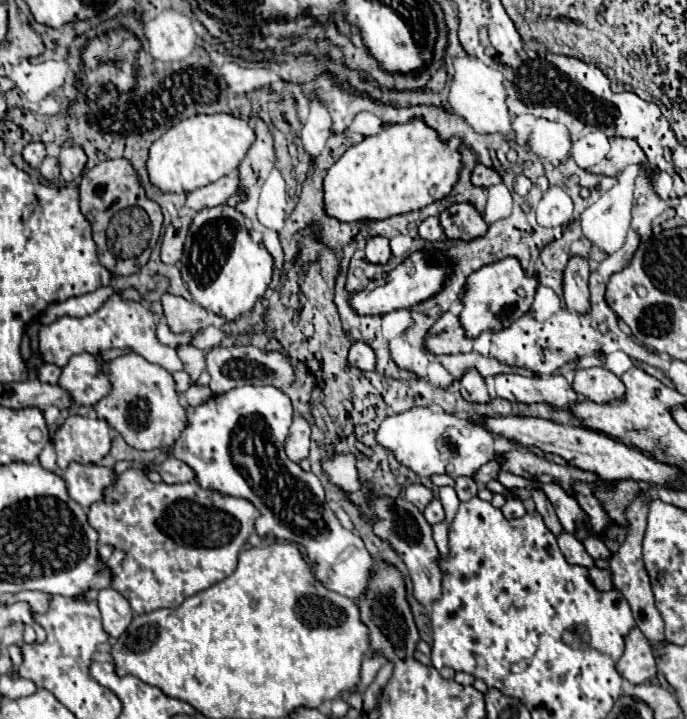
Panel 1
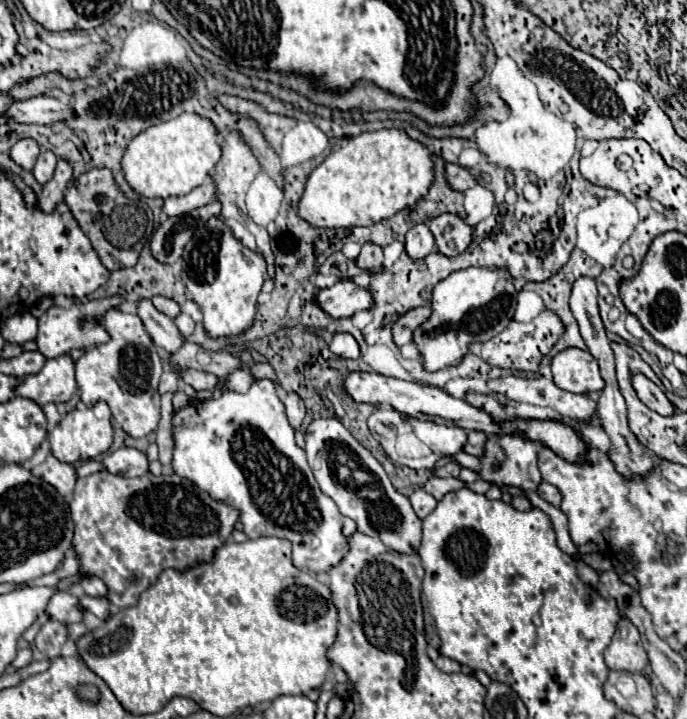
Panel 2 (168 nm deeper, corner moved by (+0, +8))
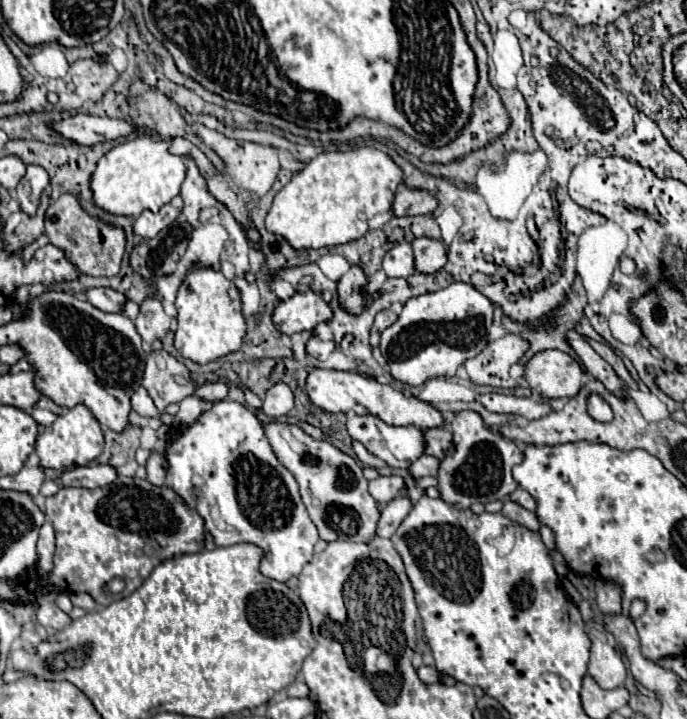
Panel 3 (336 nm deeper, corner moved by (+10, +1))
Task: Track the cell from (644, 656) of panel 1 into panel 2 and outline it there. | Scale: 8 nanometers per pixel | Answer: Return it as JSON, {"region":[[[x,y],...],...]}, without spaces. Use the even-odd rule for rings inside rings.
{"region":[[[620,619],[612,643],[604,651],[606,665],[610,669],[624,669],[630,673],[642,673],[648,665],[648,655],[640,643],[640,633],[628,619]]]}

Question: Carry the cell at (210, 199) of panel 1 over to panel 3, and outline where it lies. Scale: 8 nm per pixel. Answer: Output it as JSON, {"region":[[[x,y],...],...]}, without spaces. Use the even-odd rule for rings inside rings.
{"region":[[[170,204],[162,206],[156,214],[152,210],[144,210],[132,224],[132,232],[134,236],[140,236],[144,240],[150,240],[154,238],[160,230],[164,230],[168,224],[172,224],[176,220],[180,210],[172,208]]]}

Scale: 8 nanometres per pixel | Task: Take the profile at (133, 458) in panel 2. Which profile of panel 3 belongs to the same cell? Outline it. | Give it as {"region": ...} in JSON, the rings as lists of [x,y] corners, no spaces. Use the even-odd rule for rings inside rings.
{"region":[[[94,464],[94,466],[82,466],[82,468],[72,468],[72,470],[64,470],[56,482],[62,488],[98,488],[98,486],[106,486],[110,482],[114,482],[116,478],[116,470],[112,466],[102,466],[102,464]]]}

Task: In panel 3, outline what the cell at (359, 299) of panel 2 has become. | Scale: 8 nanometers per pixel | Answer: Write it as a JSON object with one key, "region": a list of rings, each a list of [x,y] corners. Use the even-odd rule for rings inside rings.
{"region":[[[296,292],[292,298],[274,308],[272,322],[284,334],[312,330],[316,324],[330,320],[332,310],[316,292]]]}

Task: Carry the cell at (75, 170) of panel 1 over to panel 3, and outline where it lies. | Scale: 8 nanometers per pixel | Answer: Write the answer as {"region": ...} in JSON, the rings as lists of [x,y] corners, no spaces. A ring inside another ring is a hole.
{"region":[[[48,192],[42,196],[42,204],[36,212],[36,216],[26,216],[24,212],[14,212],[8,216],[2,228],[4,238],[4,250],[12,254],[22,254],[24,246],[32,244],[40,234],[44,234],[44,212],[48,208]]]}

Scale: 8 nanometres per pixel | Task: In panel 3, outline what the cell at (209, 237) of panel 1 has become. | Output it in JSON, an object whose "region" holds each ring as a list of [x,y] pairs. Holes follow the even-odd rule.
{"region":[[[196,266],[180,284],[176,296],[176,310],[178,328],[174,332],[174,346],[184,358],[196,364],[208,364],[226,354],[232,354],[242,346],[246,322],[242,316],[240,294],[234,282],[226,280],[220,270]]]}

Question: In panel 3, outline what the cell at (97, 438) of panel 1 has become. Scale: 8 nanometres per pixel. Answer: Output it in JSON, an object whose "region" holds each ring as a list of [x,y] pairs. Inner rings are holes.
{"region":[[[82,404],[70,408],[68,412],[60,414],[54,424],[42,428],[36,440],[36,454],[40,458],[40,466],[56,468],[56,470],[64,470],[72,466],[88,466],[102,454],[102,448],[104,448],[104,436],[100,422]]]}

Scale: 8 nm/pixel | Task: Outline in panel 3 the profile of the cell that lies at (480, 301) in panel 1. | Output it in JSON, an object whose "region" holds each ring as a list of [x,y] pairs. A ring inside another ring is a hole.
{"region":[[[454,282],[448,288],[410,298],[398,320],[380,334],[380,352],[386,358],[386,370],[392,378],[420,386],[428,378],[450,378],[458,366],[484,350],[486,330],[492,324],[494,306],[474,286]]]}

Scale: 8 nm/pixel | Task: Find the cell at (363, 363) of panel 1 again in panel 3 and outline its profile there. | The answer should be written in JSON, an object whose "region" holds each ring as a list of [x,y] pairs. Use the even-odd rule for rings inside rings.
{"region":[[[312,336],[308,342],[306,342],[306,354],[310,354],[310,356],[314,356],[316,360],[328,360],[328,356],[334,352],[334,342],[332,340],[328,340],[328,342],[324,342],[324,340],[320,340],[320,338],[316,338],[316,336]]]}

